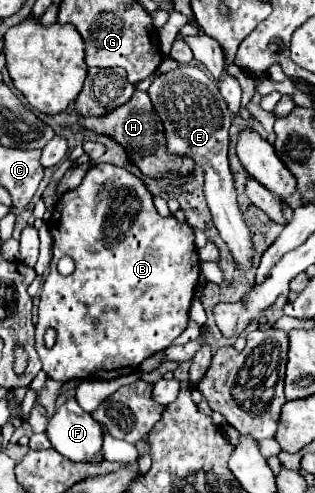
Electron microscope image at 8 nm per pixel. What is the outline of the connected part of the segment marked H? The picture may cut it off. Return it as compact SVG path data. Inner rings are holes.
M136 90L132 100L128 100L124 106L116 108L114 112L106 114L104 118L88 118L88 126L92 126L92 132L104 134L112 140L116 140L128 154L128 160L140 168L140 172L148 178L162 180L162 178L180 178L182 182L192 176L196 164L190 158L180 158L174 154L168 154L166 142L164 142L164 126L156 110L152 108L152 102L146 92Z

